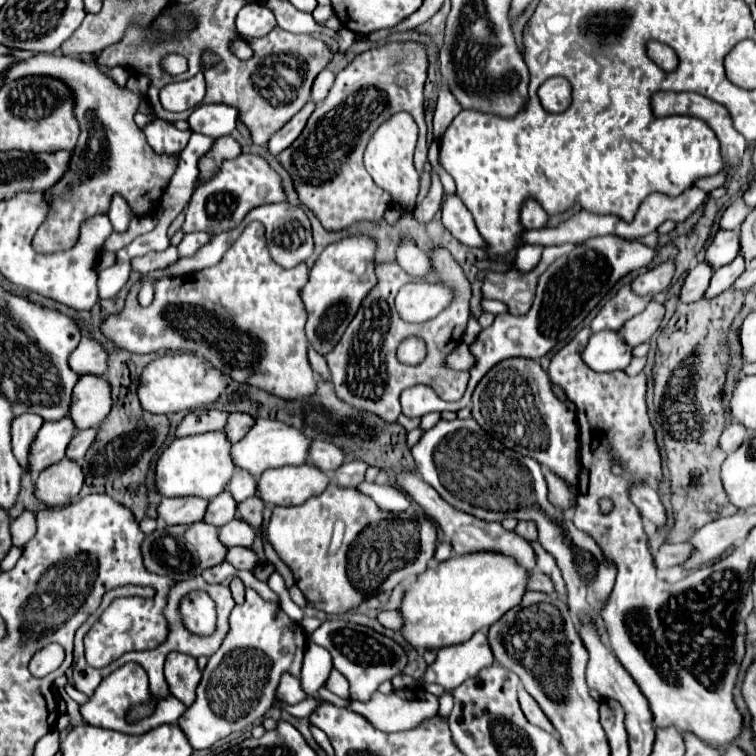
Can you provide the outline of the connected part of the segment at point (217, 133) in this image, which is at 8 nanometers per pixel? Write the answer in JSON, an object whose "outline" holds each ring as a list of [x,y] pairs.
{"outline":[[[200,104],[192,110],[188,116],[188,126],[192,132],[220,138],[232,134],[236,128],[236,116],[238,112],[232,106],[226,104]]]}

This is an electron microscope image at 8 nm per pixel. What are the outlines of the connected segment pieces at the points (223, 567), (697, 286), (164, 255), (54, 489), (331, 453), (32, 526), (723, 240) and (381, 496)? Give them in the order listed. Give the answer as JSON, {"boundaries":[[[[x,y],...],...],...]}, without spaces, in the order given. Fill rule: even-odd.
{"boundaries":[[[[222,562],[222,564],[218,564],[218,566],[210,568],[210,570],[204,570],[202,578],[204,578],[206,582],[210,582],[210,584],[216,584],[216,582],[224,582],[226,578],[230,578],[230,576],[234,576],[234,574],[236,574],[236,570],[232,570],[232,568],[228,566],[228,562]]],[[[704,262],[690,268],[688,276],[684,278],[682,290],[678,294],[680,302],[696,302],[696,300],[700,300],[706,286],[708,286],[708,282],[710,282],[710,278],[712,278],[712,272],[714,270],[708,270],[708,266],[704,266]]],[[[171,245],[165,251],[132,258],[131,268],[140,276],[144,276],[154,270],[164,270],[164,268],[176,264],[176,260],[178,260],[178,250],[177,247]]],[[[64,458],[48,466],[48,470],[40,472],[36,480],[34,496],[48,508],[66,506],[78,496],[78,492],[82,490],[82,484],[84,484],[84,474],[80,466]]],[[[312,440],[308,448],[308,464],[330,474],[342,462],[344,462],[344,452],[338,450],[338,446],[332,446],[330,442],[322,442],[322,440]]],[[[22,512],[12,524],[10,524],[10,534],[12,534],[12,544],[14,546],[24,546],[32,534],[36,532],[36,520],[32,512]]],[[[718,230],[712,242],[706,246],[706,256],[704,260],[716,270],[724,264],[730,264],[738,256],[738,230]]],[[[362,482],[356,490],[370,496],[376,502],[376,506],[384,512],[404,512],[410,506],[408,496],[402,490],[396,490],[396,486],[392,484],[376,486],[372,482]]]]}

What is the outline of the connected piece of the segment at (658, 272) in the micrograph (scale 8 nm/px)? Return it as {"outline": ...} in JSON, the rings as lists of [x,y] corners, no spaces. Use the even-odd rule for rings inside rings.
{"outline":[[[670,258],[670,260],[646,270],[646,272],[638,274],[632,280],[632,288],[638,290],[638,294],[648,294],[648,292],[658,294],[658,292],[668,288],[668,284],[670,284],[670,280],[674,276],[674,270],[676,270],[676,266],[674,266],[674,260]]]}

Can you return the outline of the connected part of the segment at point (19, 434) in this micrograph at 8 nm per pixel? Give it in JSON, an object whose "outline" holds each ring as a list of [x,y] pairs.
{"outline":[[[20,414],[10,424],[10,436],[12,436],[12,452],[20,466],[26,466],[28,460],[28,446],[32,438],[36,436],[36,430],[42,426],[42,418],[38,414]]]}

